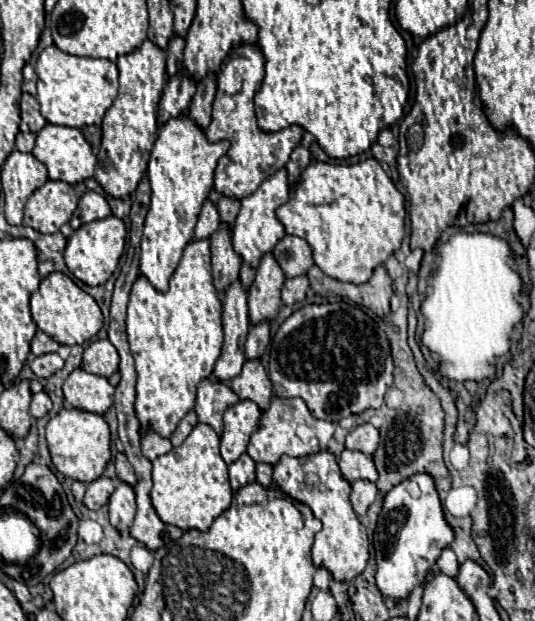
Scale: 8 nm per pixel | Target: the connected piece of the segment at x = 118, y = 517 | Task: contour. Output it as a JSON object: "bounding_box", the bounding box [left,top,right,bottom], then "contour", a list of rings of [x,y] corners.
{"bounding_box":[109,482,135,534],"contour":[[[117,482],[117,488],[109,498],[109,518],[121,534],[129,532],[129,526],[135,518],[135,492],[127,482]]]}

